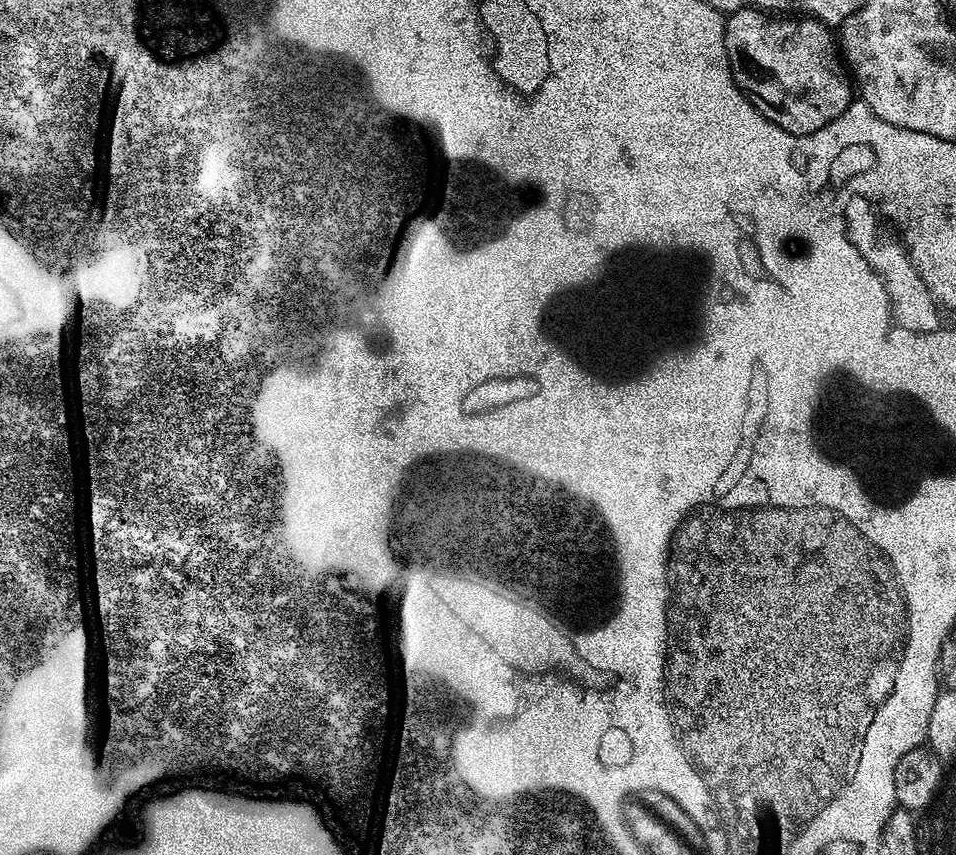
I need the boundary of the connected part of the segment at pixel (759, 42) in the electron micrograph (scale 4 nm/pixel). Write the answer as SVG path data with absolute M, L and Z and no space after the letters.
M743 8L725 19L724 37L728 61L732 63L732 77L744 91L747 103L791 136L805 136L814 134L814 130L822 130L822 126L832 124L834 118L853 104L854 84L842 63L837 37L829 25L811 18L785 18L758 8Z

